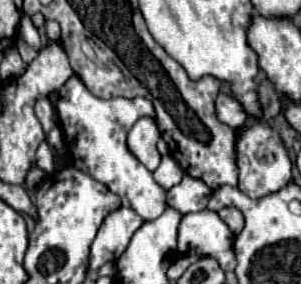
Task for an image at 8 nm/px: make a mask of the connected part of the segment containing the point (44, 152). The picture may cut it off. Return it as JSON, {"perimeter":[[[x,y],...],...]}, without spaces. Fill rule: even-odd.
{"perimeter":[[[46,140],[43,141],[43,143],[41,143],[41,145],[38,147],[35,161],[36,165],[47,174],[54,173],[54,154],[53,151],[50,150]]]}

